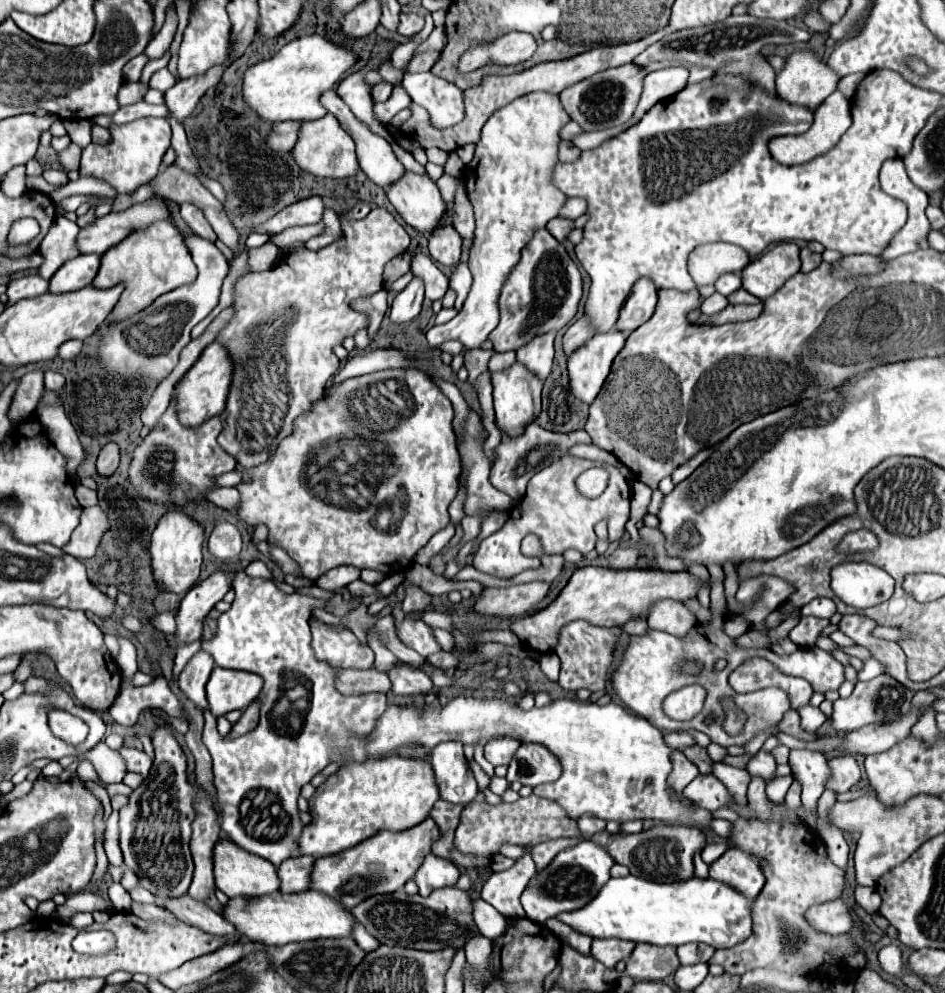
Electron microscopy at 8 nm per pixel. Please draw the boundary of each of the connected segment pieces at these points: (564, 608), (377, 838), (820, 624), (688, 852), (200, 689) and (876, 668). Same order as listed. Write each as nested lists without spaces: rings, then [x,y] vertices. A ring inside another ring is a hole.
[[[580,567],[574,571],[572,579],[568,581],[568,585],[562,589],[562,593],[556,597],[554,603],[550,603],[546,609],[526,617],[526,619],[514,619],[512,621],[512,631],[520,637],[520,641],[526,641],[534,651],[540,653],[550,653],[556,643],[558,643],[558,631],[576,619],[584,619],[592,625],[600,625],[600,627],[616,627],[616,625],[626,625],[632,619],[648,619],[650,609],[656,601],[662,599],[674,599],[674,601],[688,601],[688,599],[696,599],[696,593],[702,585],[712,587],[712,579],[708,579],[706,583],[702,583],[698,577],[694,577],[690,571],[660,571],[660,569],[630,569],[630,571],[612,571],[608,567]]]
[[[424,819],[422,823],[404,829],[404,831],[380,831],[366,841],[340,851],[336,855],[326,855],[316,859],[314,863],[314,885],[310,889],[318,889],[334,895],[334,899],[342,901],[346,909],[354,909],[358,903],[372,895],[394,893],[406,885],[406,881],[414,879],[418,867],[424,857],[430,855],[432,845],[442,837],[440,827],[434,819]]]
[[[800,617],[798,625],[790,631],[790,641],[794,641],[798,647],[812,647],[826,625],[828,625],[828,619]]]
[[[656,825],[648,831],[640,831],[636,835],[616,833],[608,835],[606,831],[596,833],[592,837],[598,841],[616,863],[622,863],[630,869],[632,875],[638,875],[642,879],[652,879],[658,883],[670,883],[670,881],[682,881],[690,879],[694,875],[692,857],[698,849],[704,847],[704,833],[698,827],[682,827],[682,825]]]
[[[198,651],[188,661],[188,665],[184,667],[184,671],[180,673],[180,679],[178,679],[182,693],[186,693],[186,697],[190,701],[200,705],[200,709],[208,709],[204,687],[206,687],[206,681],[210,677],[212,669],[214,669],[214,659],[210,657],[210,653]]]
[[[868,659],[868,661],[864,661],[862,669],[858,671],[858,681],[868,681],[868,679],[872,679],[872,677],[880,675],[880,673],[884,673],[882,665],[878,665],[878,661]]]

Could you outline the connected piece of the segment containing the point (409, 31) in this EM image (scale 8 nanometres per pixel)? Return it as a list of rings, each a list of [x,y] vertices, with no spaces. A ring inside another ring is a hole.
[[[400,13],[400,27],[398,33],[412,37],[424,29],[424,17],[418,17],[416,13]]]

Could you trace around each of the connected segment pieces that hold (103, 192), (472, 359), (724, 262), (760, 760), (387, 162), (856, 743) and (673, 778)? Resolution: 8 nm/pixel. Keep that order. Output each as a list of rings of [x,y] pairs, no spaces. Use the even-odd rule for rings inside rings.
[[[80,175],[80,179],[70,181],[66,185],[66,189],[56,189],[50,193],[54,203],[60,203],[64,197],[70,197],[70,195],[98,195],[98,197],[106,197],[106,199],[116,199],[118,191],[110,183],[106,183],[98,177]]]
[[[474,349],[474,351],[466,351],[466,355],[464,355],[464,365],[468,367],[468,385],[470,387],[474,387],[474,383],[476,383],[476,379],[482,375],[482,373],[486,373],[486,365],[488,365],[488,359],[494,355],[494,351],[482,351],[482,349]]]
[[[714,243],[714,245],[702,245],[690,255],[688,271],[696,283],[696,287],[702,285],[714,285],[720,275],[742,271],[750,263],[750,255],[732,243]]]
[[[758,751],[750,763],[748,763],[748,773],[754,775],[754,777],[762,777],[762,779],[770,779],[776,771],[776,761],[772,757],[772,753],[768,751]]]
[[[334,91],[334,93],[326,93],[326,97],[322,97],[322,105],[326,105],[328,113],[332,113],[332,115],[338,117],[340,125],[342,125],[342,127],[346,129],[346,133],[350,133],[350,137],[354,139],[360,169],[368,175],[370,181],[374,181],[376,185],[380,185],[380,187],[386,189],[386,185],[390,187],[392,183],[396,183],[396,181],[404,175],[404,167],[402,167],[402,163],[396,159],[392,147],[390,147],[386,141],[382,141],[382,137],[370,133],[370,129],[366,129],[366,125],[362,125],[362,123],[354,117],[354,113],[350,111],[350,107],[342,101],[342,97],[340,97],[336,91]]]
[[[902,717],[902,721],[894,721],[894,725],[866,725],[854,733],[844,737],[820,737],[816,741],[802,741],[786,733],[778,733],[782,745],[790,749],[808,749],[824,755],[830,753],[850,753],[850,755],[870,755],[882,753],[900,743],[910,735],[910,727],[918,721],[918,717]]]
[[[674,750],[671,754],[672,759],[672,773],[668,777],[668,783],[672,785],[674,791],[684,791],[684,787],[696,779],[700,775],[698,767],[694,767],[692,761],[688,761],[684,754],[679,750]]]

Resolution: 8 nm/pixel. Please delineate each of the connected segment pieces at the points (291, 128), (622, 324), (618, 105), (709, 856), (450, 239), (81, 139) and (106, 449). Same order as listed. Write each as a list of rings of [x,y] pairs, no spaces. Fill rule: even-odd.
[[[282,121],[276,123],[274,129],[268,135],[268,145],[276,151],[290,151],[294,149],[298,141],[298,131],[302,127],[302,121]]]
[[[648,277],[638,279],[620,309],[620,319],[616,323],[616,329],[620,331],[638,329],[642,323],[646,323],[652,317],[656,299],[658,299],[658,289],[654,281]]]
[[[622,65],[616,69],[606,69],[600,71],[592,77],[586,77],[574,85],[568,85],[562,93],[560,93],[560,101],[566,109],[566,113],[570,115],[570,119],[574,119],[584,131],[594,131],[594,129],[606,129],[614,125],[622,125],[624,121],[628,121],[638,105],[638,97],[642,93],[642,77],[646,73],[642,73],[642,69],[638,69],[636,65]]]
[[[708,843],[704,849],[702,849],[702,859],[706,865],[712,865],[728,847],[724,843]]]
[[[446,225],[446,229],[438,229],[434,237],[430,237],[430,257],[438,261],[440,265],[454,267],[460,261],[462,251],[462,237],[456,233],[452,225]]]
[[[76,119],[76,121],[64,121],[66,131],[80,149],[84,149],[90,143],[90,121],[88,119]]]
[[[106,443],[98,455],[98,475],[102,477],[110,477],[116,469],[118,469],[118,461],[120,461],[120,453],[118,453],[118,445],[116,443]]]

